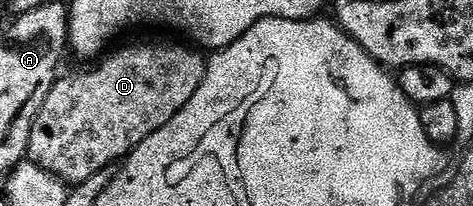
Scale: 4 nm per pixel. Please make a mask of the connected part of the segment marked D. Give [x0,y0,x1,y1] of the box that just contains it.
[26,42,207,184]

